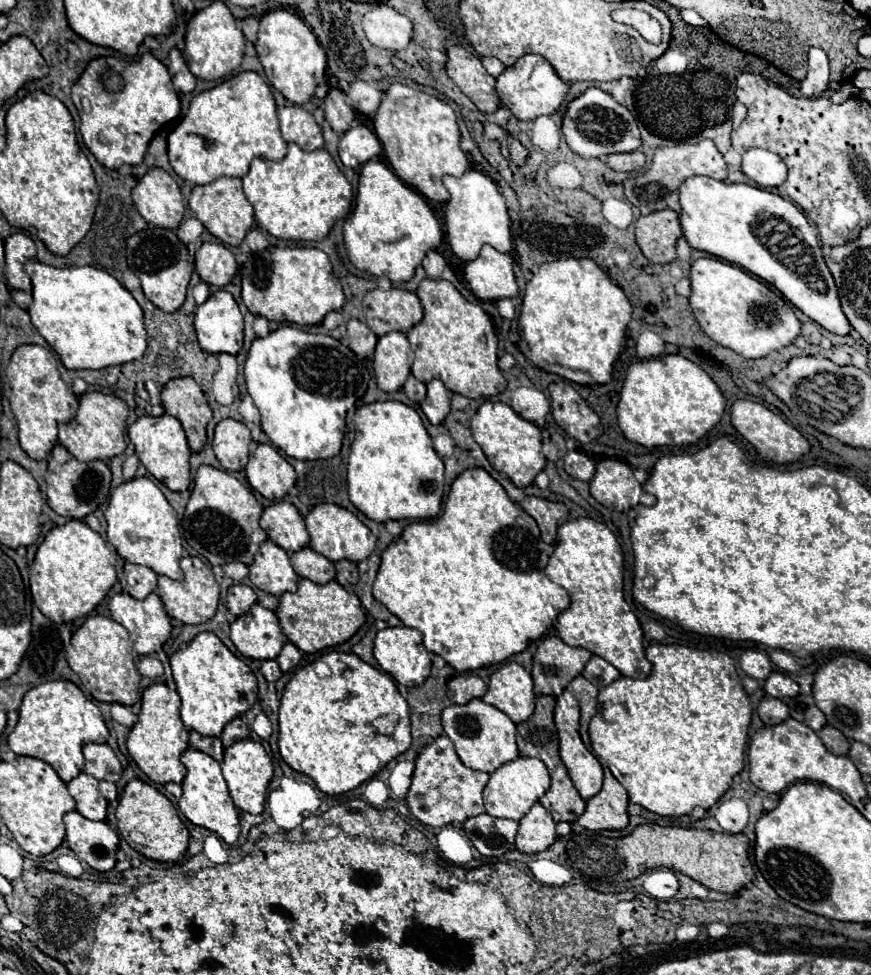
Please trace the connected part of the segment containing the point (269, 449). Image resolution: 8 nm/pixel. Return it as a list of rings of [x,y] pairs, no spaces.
[[[254,445],[244,471],[250,487],[268,501],[280,501],[296,483],[294,467],[272,445]]]

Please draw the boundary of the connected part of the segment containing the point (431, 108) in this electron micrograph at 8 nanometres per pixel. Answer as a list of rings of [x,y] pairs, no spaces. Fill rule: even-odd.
[[[392,83],[388,87],[374,117],[374,131],[384,145],[384,153],[394,173],[430,201],[444,203],[450,199],[442,185],[442,175],[460,177],[470,167],[468,155],[460,149],[460,131],[454,109],[408,85]]]

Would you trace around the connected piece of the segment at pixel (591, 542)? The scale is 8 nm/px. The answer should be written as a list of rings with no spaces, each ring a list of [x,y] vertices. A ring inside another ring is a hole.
[[[588,517],[562,523],[544,573],[570,595],[570,607],[556,619],[556,631],[564,643],[600,655],[626,677],[650,675],[652,665],[646,659],[641,624],[622,593],[622,549],[604,523]]]

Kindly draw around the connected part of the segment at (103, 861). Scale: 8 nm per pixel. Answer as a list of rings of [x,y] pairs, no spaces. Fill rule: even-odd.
[[[78,811],[64,815],[66,843],[78,859],[96,871],[110,871],[116,865],[118,833],[104,821],[90,821]]]

